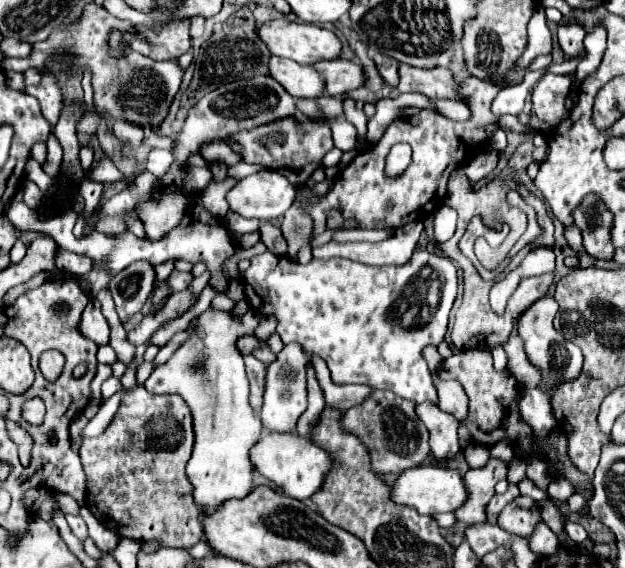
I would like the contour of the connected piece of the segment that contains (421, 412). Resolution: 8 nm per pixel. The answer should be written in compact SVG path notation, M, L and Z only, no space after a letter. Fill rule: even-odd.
M422 402L422 404L416 407L416 414L424 422L424 426L428 428L430 432L430 450L432 450L432 456L438 460L438 462L446 462L450 458L454 458L454 454L460 450L460 444L458 444L458 422L452 414L446 414L442 412L434 402ZM428 410L434 412L432 418L426 418L428 416Z

